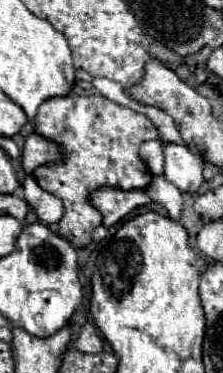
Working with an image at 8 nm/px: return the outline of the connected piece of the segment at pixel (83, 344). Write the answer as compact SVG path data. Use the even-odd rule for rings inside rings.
M86 322L78 334L78 338L74 340L74 348L80 352L92 352L98 354L104 350L104 340L100 336L100 332L94 328L94 324Z

